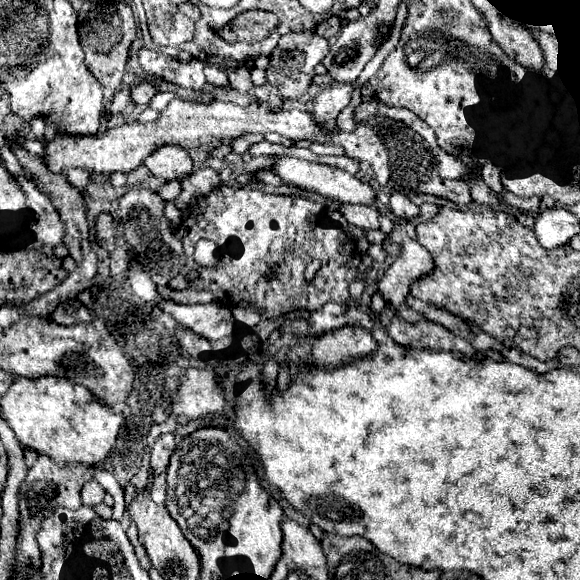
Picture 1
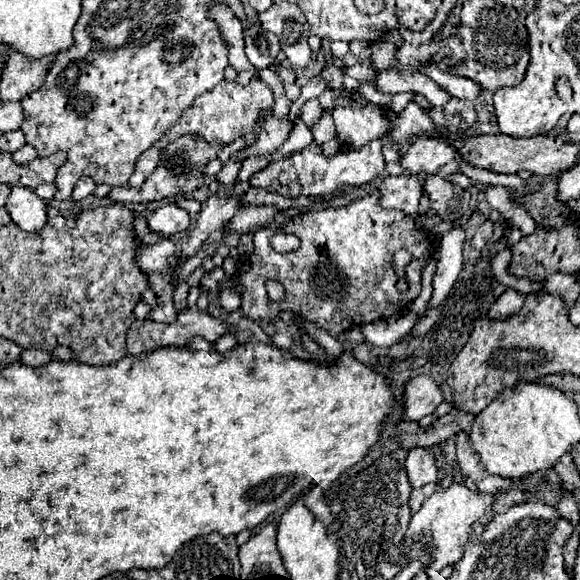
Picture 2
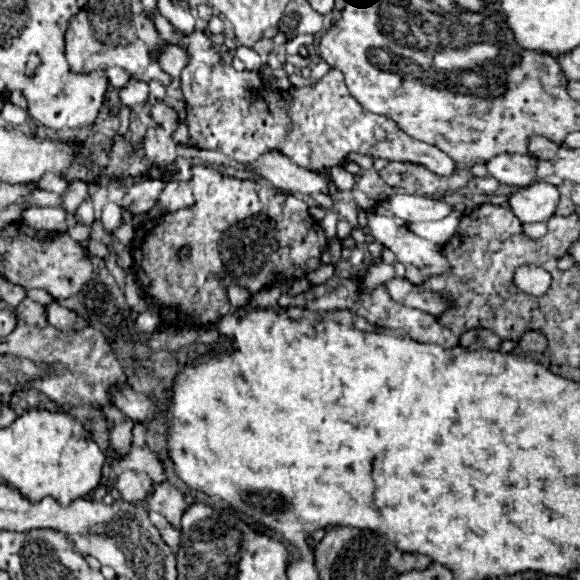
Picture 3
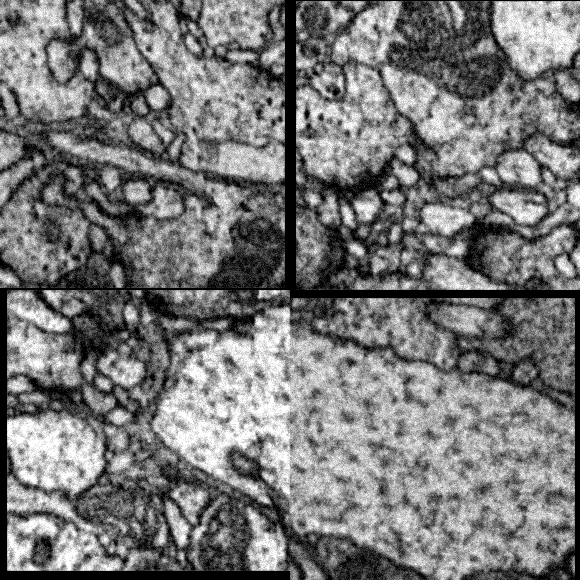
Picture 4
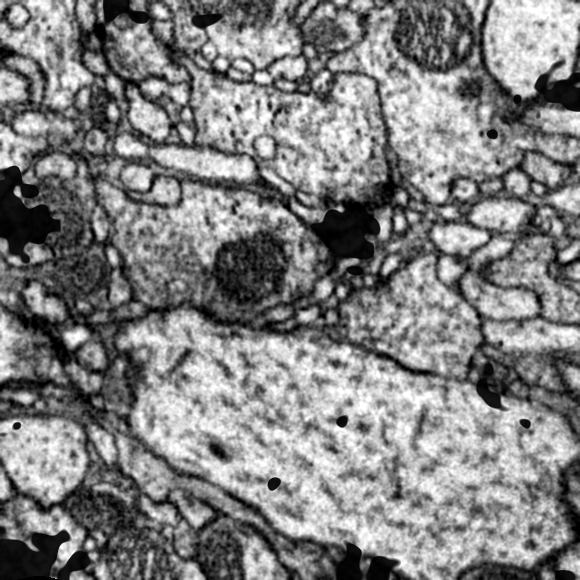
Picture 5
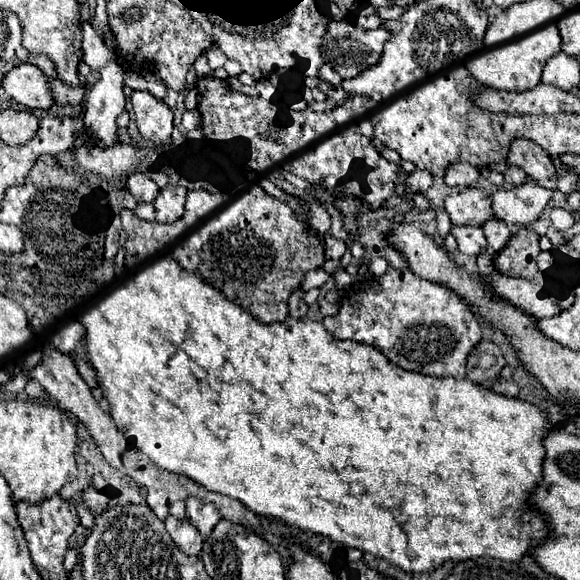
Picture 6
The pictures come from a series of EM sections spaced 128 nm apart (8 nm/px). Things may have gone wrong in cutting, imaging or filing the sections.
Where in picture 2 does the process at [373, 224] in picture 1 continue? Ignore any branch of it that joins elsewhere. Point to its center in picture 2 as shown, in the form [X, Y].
[248, 217]

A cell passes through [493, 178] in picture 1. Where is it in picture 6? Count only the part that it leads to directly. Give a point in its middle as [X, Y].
[514, 177]

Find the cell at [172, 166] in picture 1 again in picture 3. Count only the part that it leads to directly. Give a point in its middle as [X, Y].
[164, 146]

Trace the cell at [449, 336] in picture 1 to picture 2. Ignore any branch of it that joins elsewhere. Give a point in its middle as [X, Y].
[144, 337]

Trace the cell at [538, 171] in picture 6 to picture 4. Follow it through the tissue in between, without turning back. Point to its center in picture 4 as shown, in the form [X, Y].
[566, 162]

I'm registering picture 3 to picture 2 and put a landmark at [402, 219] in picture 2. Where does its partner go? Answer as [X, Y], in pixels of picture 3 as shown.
[181, 216]

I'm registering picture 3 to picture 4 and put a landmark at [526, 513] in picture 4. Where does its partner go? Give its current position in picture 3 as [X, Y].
[526, 504]

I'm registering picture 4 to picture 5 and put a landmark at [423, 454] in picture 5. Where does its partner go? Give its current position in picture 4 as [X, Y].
[415, 448]

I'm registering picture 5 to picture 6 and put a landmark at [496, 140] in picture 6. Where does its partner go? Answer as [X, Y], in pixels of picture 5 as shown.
[503, 151]

